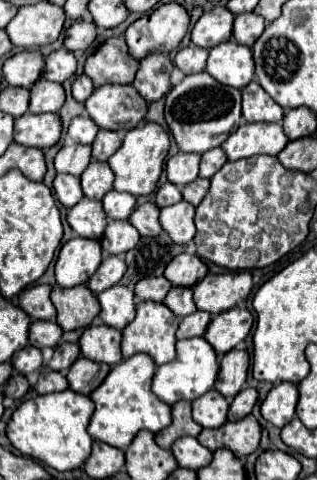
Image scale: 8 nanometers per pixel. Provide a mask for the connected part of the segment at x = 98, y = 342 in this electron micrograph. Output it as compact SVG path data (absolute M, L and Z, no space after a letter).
M107 324L89 326L79 340L79 348L89 360L113 366L121 360L121 332Z

